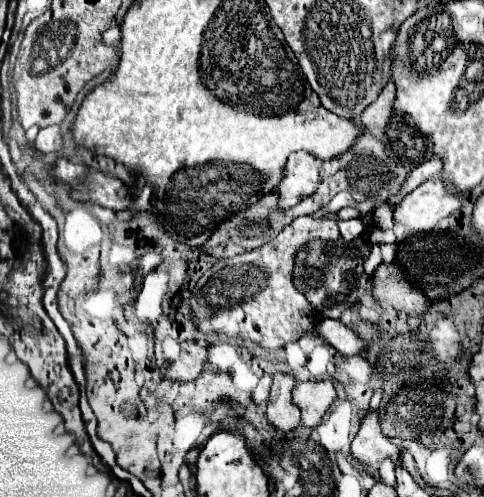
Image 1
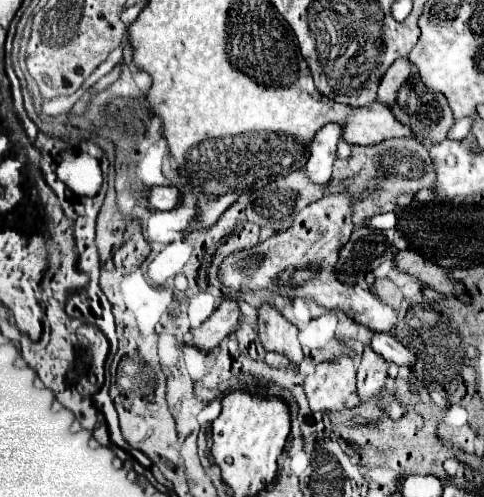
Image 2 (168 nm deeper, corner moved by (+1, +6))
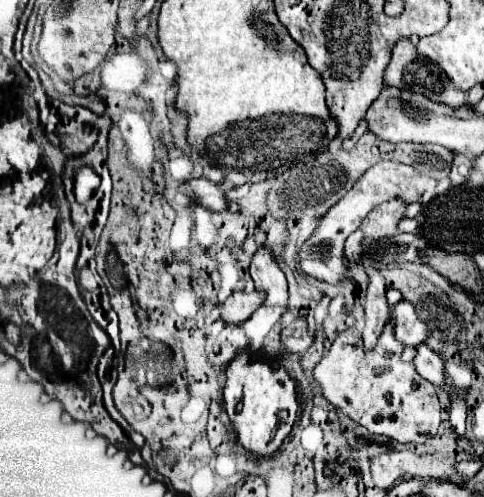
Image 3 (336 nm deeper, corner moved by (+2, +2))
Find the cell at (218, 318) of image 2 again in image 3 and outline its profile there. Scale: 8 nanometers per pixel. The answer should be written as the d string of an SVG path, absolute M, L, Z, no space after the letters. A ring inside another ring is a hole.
M252 290L252 292L232 292L224 304L220 304L220 318L226 324L242 324L244 320L248 320L254 310L264 302L262 292L260 290Z

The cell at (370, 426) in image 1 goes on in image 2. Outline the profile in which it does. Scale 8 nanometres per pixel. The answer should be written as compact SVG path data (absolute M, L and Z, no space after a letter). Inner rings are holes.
M367 344L365 354L357 368L357 390L361 402L369 402L377 398L377 394L381 392L387 380L387 366L389 364L381 356L377 356Z

